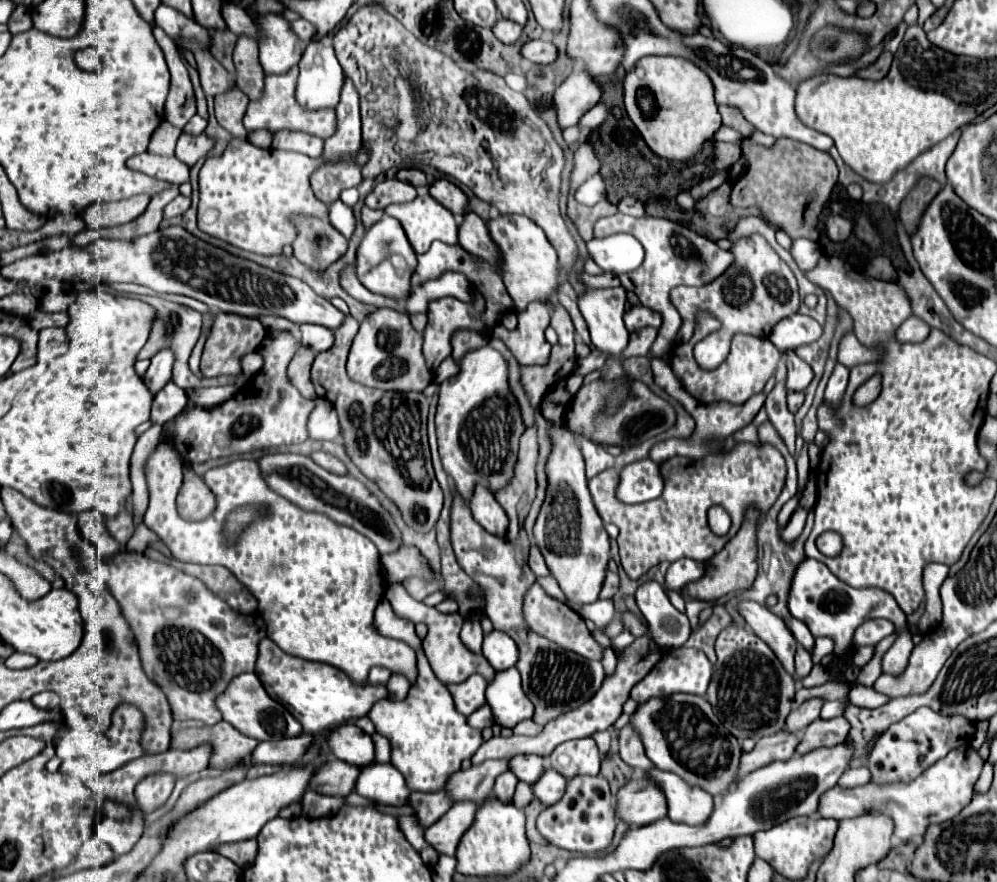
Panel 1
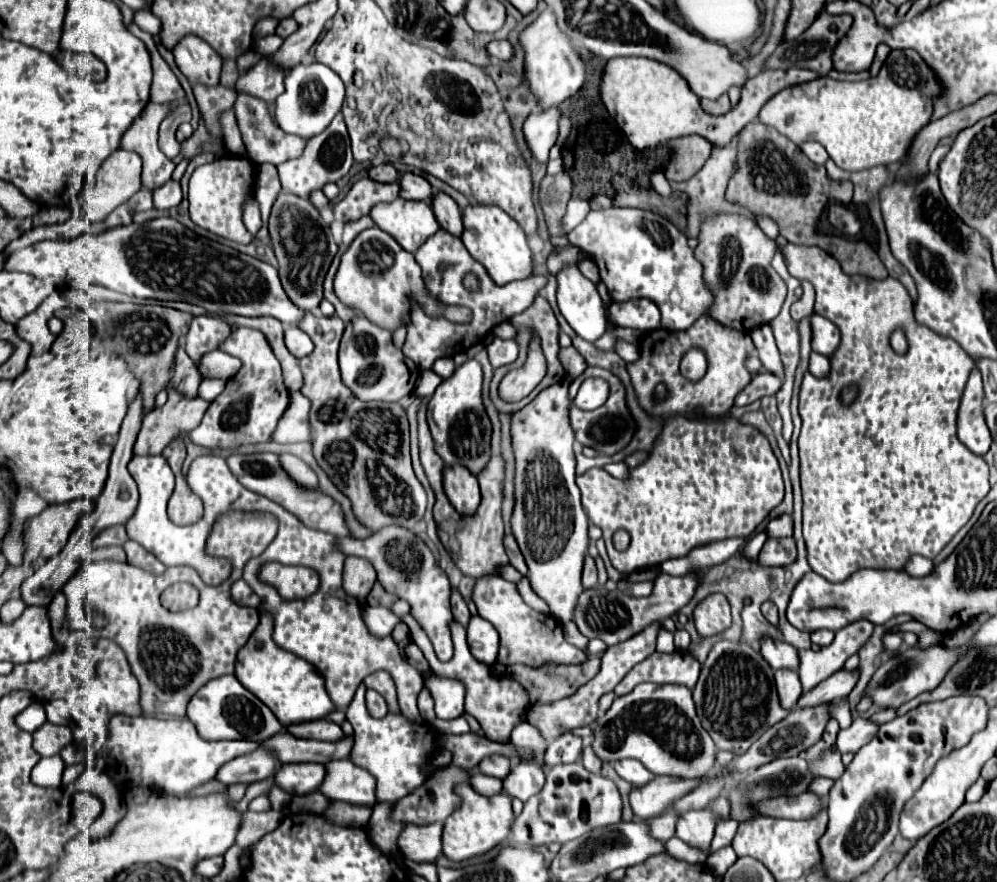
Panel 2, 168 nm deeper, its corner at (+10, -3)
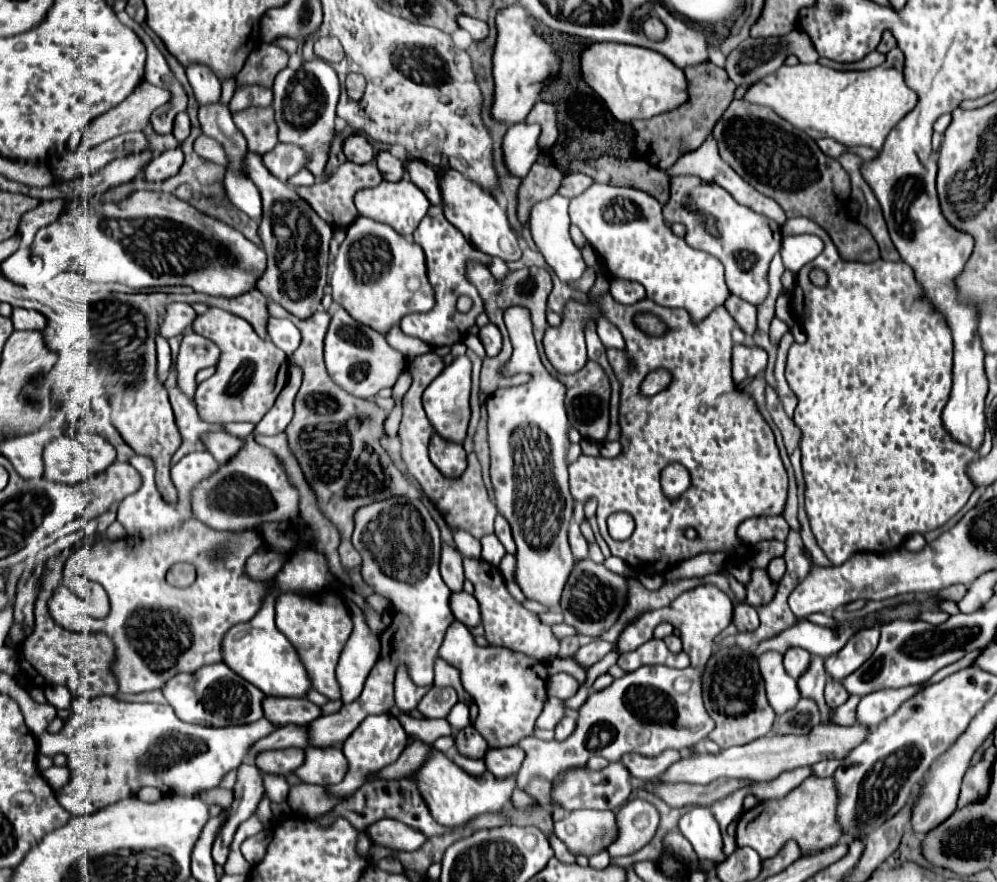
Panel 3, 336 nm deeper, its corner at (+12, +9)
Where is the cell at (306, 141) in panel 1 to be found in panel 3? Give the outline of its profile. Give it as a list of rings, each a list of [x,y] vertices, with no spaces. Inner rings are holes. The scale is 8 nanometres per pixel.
[[[249,107],[241,113],[233,115],[235,125],[247,139],[249,151],[255,151],[257,155],[263,155],[271,151],[277,141],[277,125],[273,119],[273,109],[261,109],[261,107]]]

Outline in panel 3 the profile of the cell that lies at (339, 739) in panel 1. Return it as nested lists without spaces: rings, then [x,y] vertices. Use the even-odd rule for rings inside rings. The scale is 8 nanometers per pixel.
[[[267,697],[263,699],[263,715],[273,725],[281,727],[287,723],[293,725],[309,725],[321,715],[321,709],[313,705],[309,699],[275,699]]]

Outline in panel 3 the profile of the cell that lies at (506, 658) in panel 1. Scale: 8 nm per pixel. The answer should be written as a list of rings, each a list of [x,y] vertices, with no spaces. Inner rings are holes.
[[[459,591],[451,595],[451,611],[457,621],[461,621],[467,627],[475,627],[479,623],[479,603],[473,595]]]

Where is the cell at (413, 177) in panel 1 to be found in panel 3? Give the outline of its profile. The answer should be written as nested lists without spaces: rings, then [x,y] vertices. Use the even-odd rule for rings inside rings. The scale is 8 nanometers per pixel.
[[[349,135],[343,143],[343,153],[353,163],[369,163],[375,159],[375,151],[363,135]]]

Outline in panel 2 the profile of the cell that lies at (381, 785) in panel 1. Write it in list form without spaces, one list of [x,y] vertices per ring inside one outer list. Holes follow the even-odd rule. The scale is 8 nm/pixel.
[[[339,759],[327,763],[325,767],[327,777],[319,789],[325,797],[329,797],[331,801],[345,801],[351,805],[373,807],[377,803],[377,781],[373,779],[373,775],[369,775],[369,771],[357,767],[349,759]]]

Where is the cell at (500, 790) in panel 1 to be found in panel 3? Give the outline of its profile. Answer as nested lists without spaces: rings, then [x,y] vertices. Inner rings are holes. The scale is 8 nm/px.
[[[451,753],[451,759],[453,759],[463,771],[467,771],[467,773],[471,773],[471,775],[481,775],[481,773],[485,773],[485,761],[483,761],[483,759],[467,759],[467,757],[459,755],[459,753]]]

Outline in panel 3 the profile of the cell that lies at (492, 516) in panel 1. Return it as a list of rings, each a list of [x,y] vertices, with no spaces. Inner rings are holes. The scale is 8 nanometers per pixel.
[[[437,433],[431,435],[431,443],[429,443],[429,459],[433,461],[433,465],[445,475],[445,477],[459,477],[465,467],[465,451],[459,443],[451,443],[445,441],[443,437],[439,437]]]

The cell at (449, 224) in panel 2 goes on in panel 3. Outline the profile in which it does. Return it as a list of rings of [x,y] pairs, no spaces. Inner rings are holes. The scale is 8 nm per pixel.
[[[413,159],[413,161],[405,161],[407,163],[407,175],[411,179],[411,183],[415,183],[431,203],[441,205],[441,195],[439,195],[439,179],[437,173],[433,169],[429,169],[423,161]]]

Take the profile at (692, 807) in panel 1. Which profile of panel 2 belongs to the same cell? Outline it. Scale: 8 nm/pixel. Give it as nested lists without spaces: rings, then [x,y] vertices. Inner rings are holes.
[[[709,809],[701,811],[687,811],[681,817],[677,817],[677,837],[689,843],[691,847],[707,851],[713,839],[717,819]]]

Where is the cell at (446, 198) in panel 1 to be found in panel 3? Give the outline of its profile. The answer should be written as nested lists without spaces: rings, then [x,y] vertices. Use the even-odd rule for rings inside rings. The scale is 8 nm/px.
[[[379,151],[375,155],[375,165],[379,167],[385,181],[399,181],[405,175],[405,163],[395,159],[389,151]]]

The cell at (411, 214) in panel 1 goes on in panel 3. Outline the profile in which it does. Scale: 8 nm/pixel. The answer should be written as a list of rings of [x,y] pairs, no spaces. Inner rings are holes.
[[[403,177],[399,183],[389,183],[383,181],[373,189],[363,189],[355,193],[355,207],[359,211],[359,215],[363,217],[371,217],[379,223],[391,225],[399,235],[403,237],[411,237],[413,231],[417,229],[419,221],[425,217],[427,209],[429,209],[429,199],[423,195],[423,191],[419,187],[415,187],[407,177]]]

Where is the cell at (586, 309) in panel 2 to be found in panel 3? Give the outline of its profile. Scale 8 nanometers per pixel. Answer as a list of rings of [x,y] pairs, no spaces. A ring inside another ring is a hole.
[[[553,195],[551,199],[543,199],[539,203],[535,203],[535,207],[531,207],[531,215],[529,215],[529,231],[531,237],[537,245],[537,249],[541,251],[541,255],[545,257],[547,265],[557,273],[557,277],[563,283],[571,283],[575,279],[579,279],[585,271],[585,261],[581,257],[581,251],[575,247],[571,235],[569,235],[569,199],[561,197],[561,195]]]

